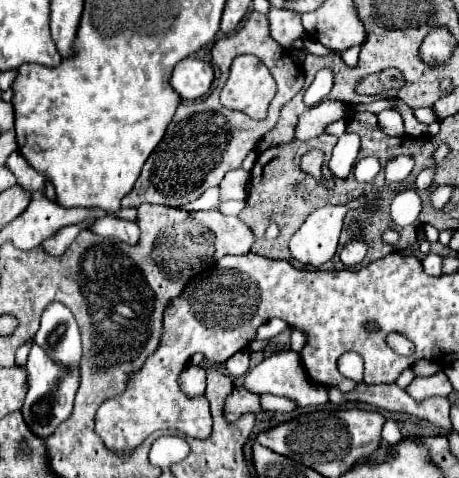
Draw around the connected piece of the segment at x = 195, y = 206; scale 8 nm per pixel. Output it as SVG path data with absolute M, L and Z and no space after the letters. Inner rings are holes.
M217 186L217 188L209 188L197 202L187 204L185 210L189 210L189 212L191 210L213 210L219 206L219 202L221 202L221 190Z

